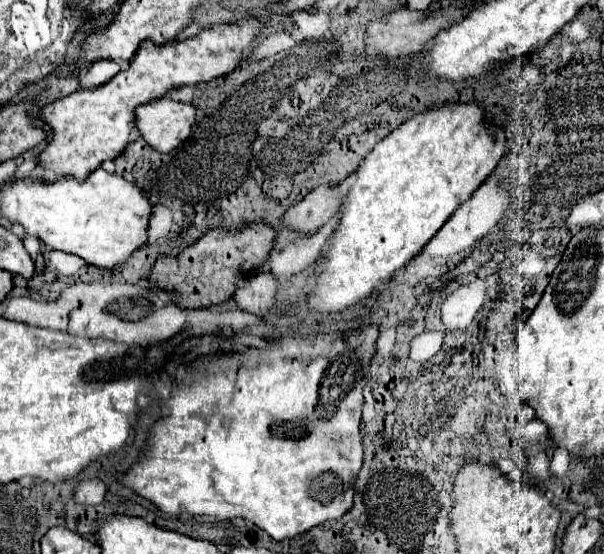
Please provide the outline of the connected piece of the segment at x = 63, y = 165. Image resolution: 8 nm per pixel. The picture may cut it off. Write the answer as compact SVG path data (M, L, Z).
M254 18L248 20L240 20L236 24L220 24L214 28L206 28L202 32L198 32L196 36L176 42L176 44L164 44L164 46L156 46L152 42L142 42L138 52L134 54L132 62L128 64L128 70L120 70L110 82L106 82L104 86L98 86L94 90L86 90L86 92L72 92L52 104L46 104L38 116L42 118L42 122L46 122L52 128L52 140L48 142L46 150L40 152L36 156L36 164L40 168L40 180L52 184L58 178L66 178L72 176L78 182L86 180L88 174L92 170L96 170L104 160L114 160L122 154L122 150L128 146L130 142L130 134L134 132L134 110L140 104L152 102L156 98L166 96L166 92L170 88L176 86L186 86L186 84L198 84L198 82L210 82L218 76L224 76L232 70L236 70L236 66L240 64L244 50L252 44L252 40L262 32L262 24Z

